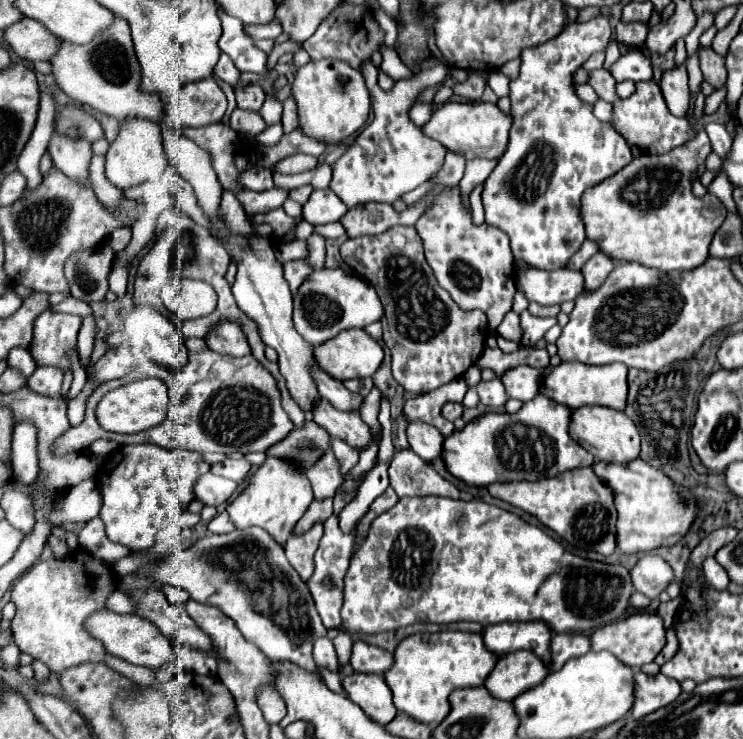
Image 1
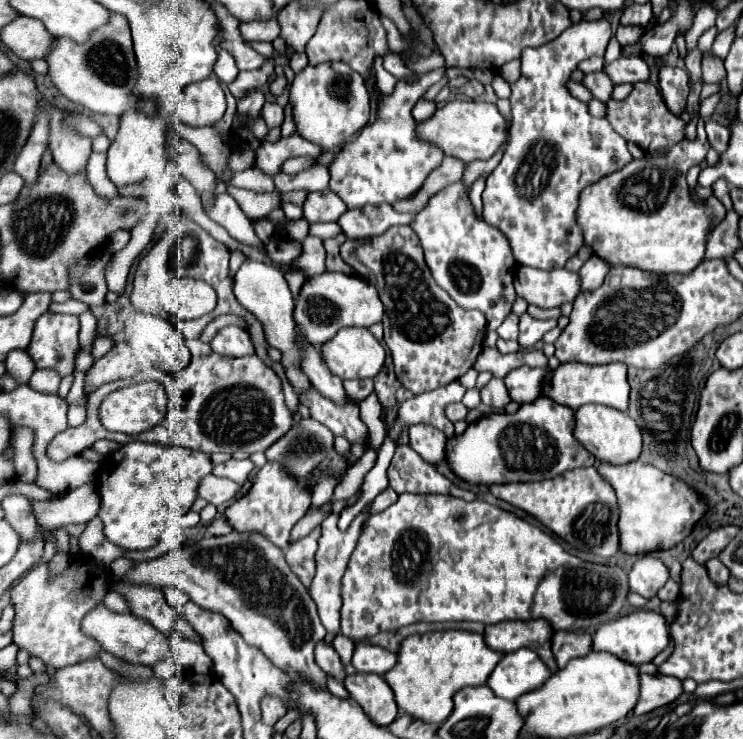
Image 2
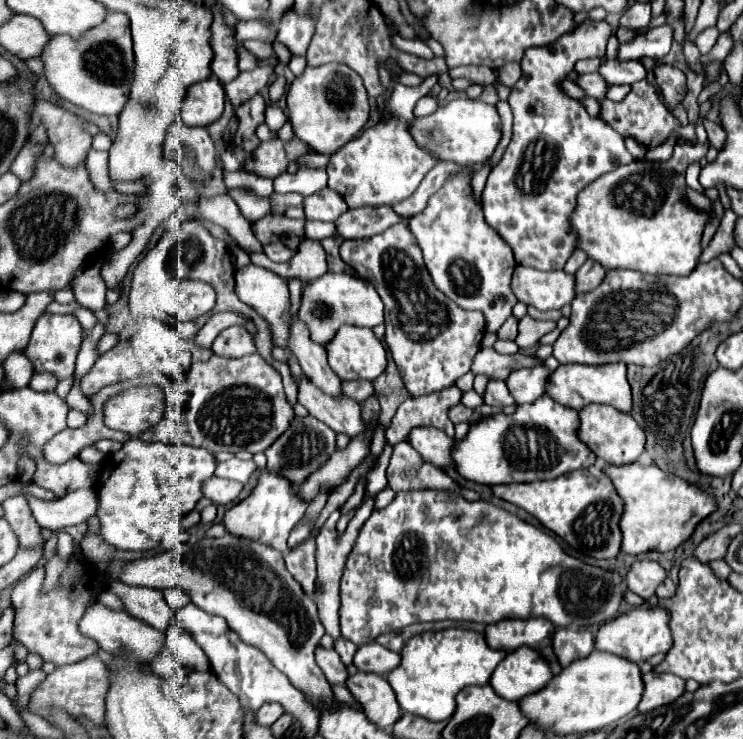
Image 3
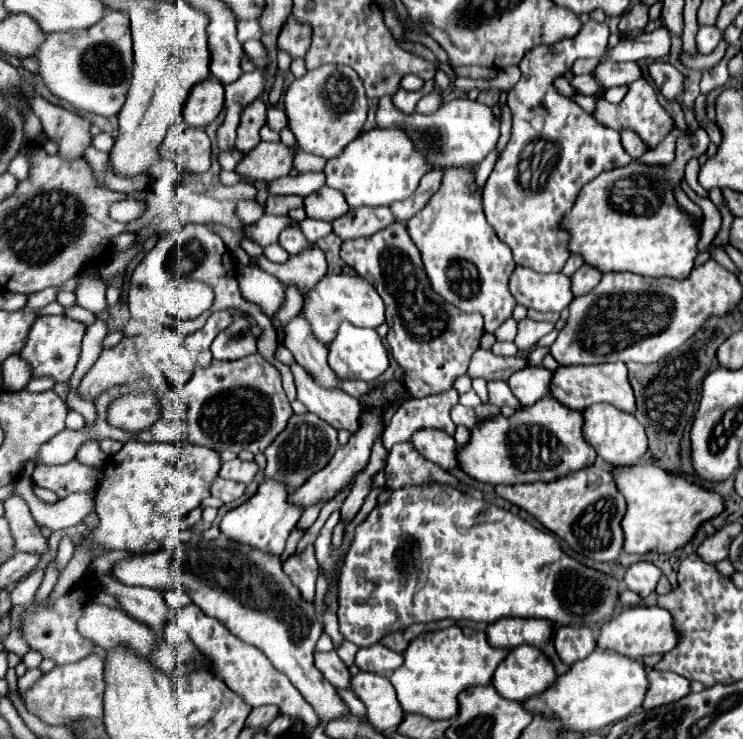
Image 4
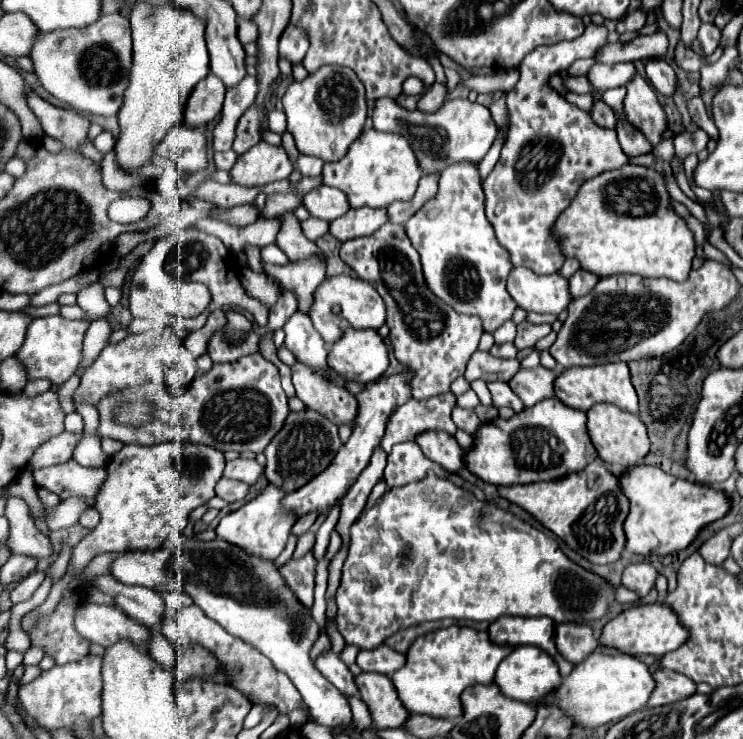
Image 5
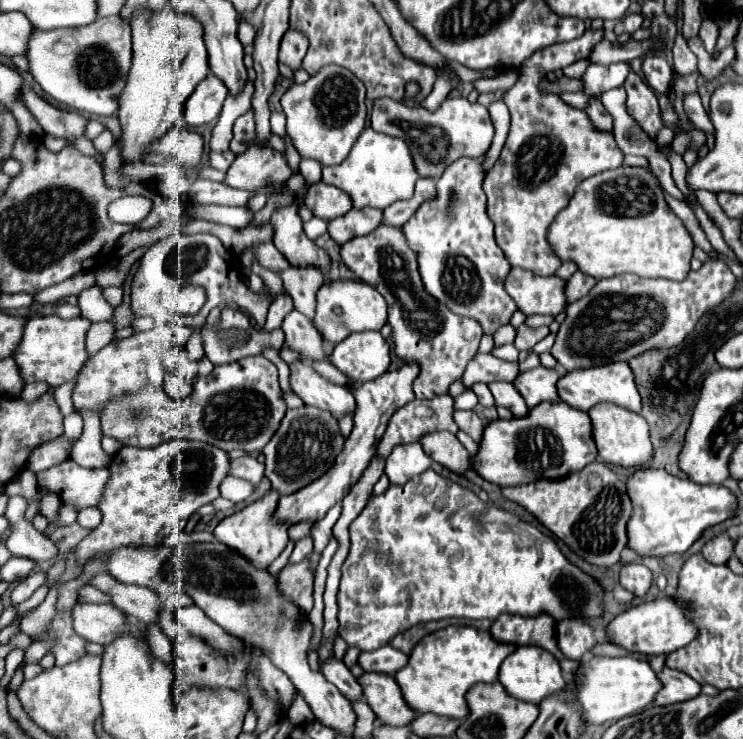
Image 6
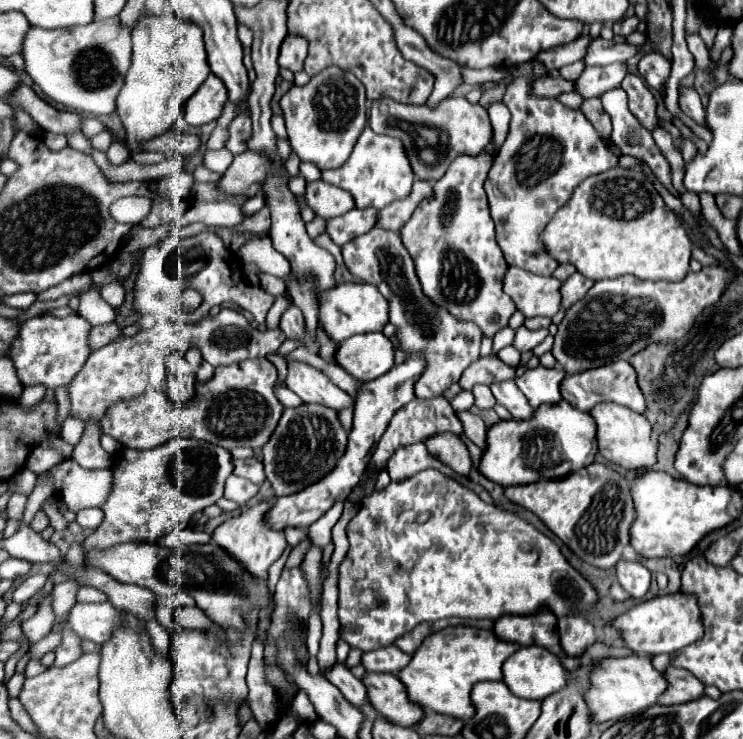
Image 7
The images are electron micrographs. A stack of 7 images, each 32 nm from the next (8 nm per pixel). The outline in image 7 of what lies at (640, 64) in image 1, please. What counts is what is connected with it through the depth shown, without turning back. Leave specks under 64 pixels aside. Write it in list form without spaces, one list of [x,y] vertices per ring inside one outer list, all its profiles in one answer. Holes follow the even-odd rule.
[[[608,64],[608,66],[592,66],[582,72],[582,76],[576,80],[576,90],[584,98],[600,96],[606,90],[612,90],[622,84],[624,76],[628,74],[626,64]]]

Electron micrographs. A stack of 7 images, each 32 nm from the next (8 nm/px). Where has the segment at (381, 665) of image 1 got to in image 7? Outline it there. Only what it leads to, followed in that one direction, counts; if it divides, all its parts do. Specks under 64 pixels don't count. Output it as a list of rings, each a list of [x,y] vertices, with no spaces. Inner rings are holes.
[[[388,646],[388,648],[380,648],[380,650],[372,650],[372,652],[362,654],[362,666],[366,668],[366,672],[396,674],[408,662],[410,662],[410,656],[404,654],[402,650],[398,650],[396,646]]]

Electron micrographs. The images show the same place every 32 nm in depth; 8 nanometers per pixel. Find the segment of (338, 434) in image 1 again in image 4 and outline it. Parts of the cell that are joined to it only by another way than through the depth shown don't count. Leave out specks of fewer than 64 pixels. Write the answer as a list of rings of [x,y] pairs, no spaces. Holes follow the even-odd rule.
[[[290,364],[294,382],[298,388],[298,400],[308,408],[308,412],[320,416],[320,420],[326,420],[336,430],[348,430],[350,434],[358,432],[360,428],[360,414],[362,406],[360,400],[348,396],[342,390],[326,390],[314,382],[300,364]]]

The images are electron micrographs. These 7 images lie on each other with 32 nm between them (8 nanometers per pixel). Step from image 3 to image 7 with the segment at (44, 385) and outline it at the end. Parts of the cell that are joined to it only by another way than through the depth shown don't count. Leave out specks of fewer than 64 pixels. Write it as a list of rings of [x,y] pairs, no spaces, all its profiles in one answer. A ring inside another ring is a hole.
[[[34,384],[34,386],[24,388],[24,392],[22,392],[20,400],[22,400],[22,404],[24,404],[24,406],[32,408],[34,404],[38,404],[38,402],[44,398],[44,394],[46,394],[44,386],[42,386],[42,384]]]

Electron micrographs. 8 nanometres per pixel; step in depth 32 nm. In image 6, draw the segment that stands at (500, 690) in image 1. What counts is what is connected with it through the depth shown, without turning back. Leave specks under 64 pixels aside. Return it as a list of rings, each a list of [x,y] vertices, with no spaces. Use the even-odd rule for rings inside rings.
[[[518,646],[516,652],[512,652],[512,656],[508,656],[508,660],[504,660],[504,664],[500,666],[498,682],[508,688],[510,696],[516,696],[518,700],[532,700],[532,704],[540,704],[546,696],[564,688],[558,660],[538,646]]]

